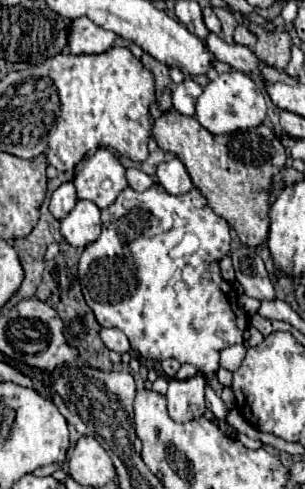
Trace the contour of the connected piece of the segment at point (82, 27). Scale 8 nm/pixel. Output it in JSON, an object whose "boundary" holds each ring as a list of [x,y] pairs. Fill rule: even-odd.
{"boundary":[[[78,17],[70,21],[70,55],[104,53],[114,45],[114,39],[114,33],[94,25],[88,17]]]}

